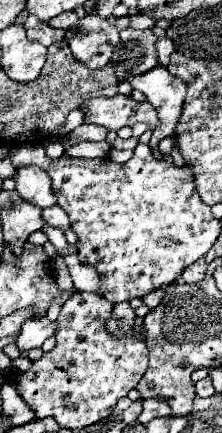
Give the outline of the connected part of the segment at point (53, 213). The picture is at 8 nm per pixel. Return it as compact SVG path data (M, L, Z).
M56 204L56 206L50 206L50 208L44 208L42 210L42 218L48 226L54 226L54 228L60 228L62 232L66 232L70 228L70 220L68 220L68 214Z

